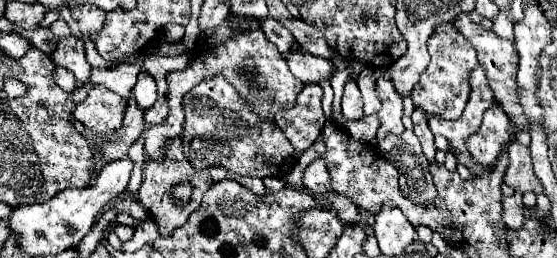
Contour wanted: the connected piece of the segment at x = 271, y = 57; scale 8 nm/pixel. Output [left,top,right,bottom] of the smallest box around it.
[143,21,303,159]

